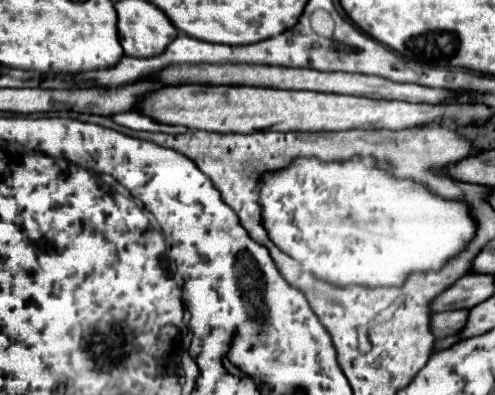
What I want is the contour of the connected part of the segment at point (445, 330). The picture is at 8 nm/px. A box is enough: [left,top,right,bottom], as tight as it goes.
[432,309,468,339]

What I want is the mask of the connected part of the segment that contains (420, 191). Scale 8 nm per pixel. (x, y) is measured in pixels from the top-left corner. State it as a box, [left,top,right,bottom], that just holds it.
[260,159,476,287]

